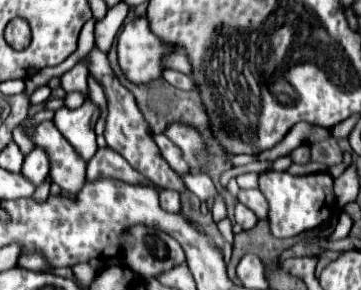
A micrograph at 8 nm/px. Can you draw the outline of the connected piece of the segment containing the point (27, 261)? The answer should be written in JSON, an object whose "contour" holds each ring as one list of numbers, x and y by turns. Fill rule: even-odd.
{"contour":[[42,253,24,254,18,258,18,266,32,271,40,271,50,267,44,263]]}

